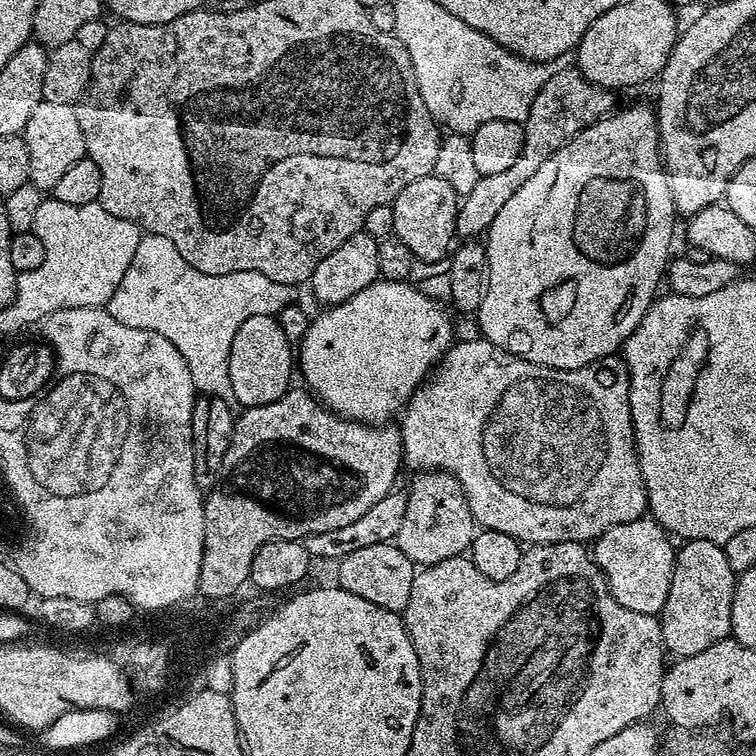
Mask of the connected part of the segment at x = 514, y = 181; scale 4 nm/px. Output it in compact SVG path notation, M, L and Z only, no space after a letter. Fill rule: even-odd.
M575 67L549 76L546 86L538 90L538 98L534 98L530 114L524 119L522 154L518 154L516 161L507 170L502 170L499 174L480 176L474 190L470 190L470 194L459 201L456 209L457 237L483 237L490 222L494 222L498 210L502 210L503 204L514 195L518 186L522 186L522 182L527 182L542 167L546 158L562 150L562 146L566 146L566 142L570 142L584 128L613 111L612 96L613 93L609 89L594 86L594 82L587 80Z

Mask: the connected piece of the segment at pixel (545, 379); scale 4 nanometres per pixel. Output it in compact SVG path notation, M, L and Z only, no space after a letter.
M475 338L453 343L444 353L434 374L416 389L403 409L404 421L398 424L400 440L404 443L404 464L412 470L439 470L451 472L466 494L466 502L472 511L472 518L481 529L502 530L502 534L515 536L525 545L557 544L558 542L595 541L606 530L622 522L634 522L648 512L648 499L644 493L642 470L636 457L636 435L632 429L632 411L628 401L628 367L619 355L613 354L578 370L543 368L541 364L526 362L511 356L506 350L494 346L488 340Z

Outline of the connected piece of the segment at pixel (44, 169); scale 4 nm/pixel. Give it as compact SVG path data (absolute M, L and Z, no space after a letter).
M41 100L38 106L34 106L34 114L30 114L22 135L26 142L26 150L30 150L30 174L28 179L35 188L40 189L41 193L51 193L52 188L58 186L59 180L66 175L66 170L70 170L70 166L74 166L74 162L85 159L82 126L78 126L78 114L71 104Z

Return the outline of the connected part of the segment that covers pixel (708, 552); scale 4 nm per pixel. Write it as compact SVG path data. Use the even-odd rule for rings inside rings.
M685 540L676 548L670 594L666 594L666 606L658 617L664 647L673 657L702 654L706 646L731 637L731 602L737 577L719 544Z

